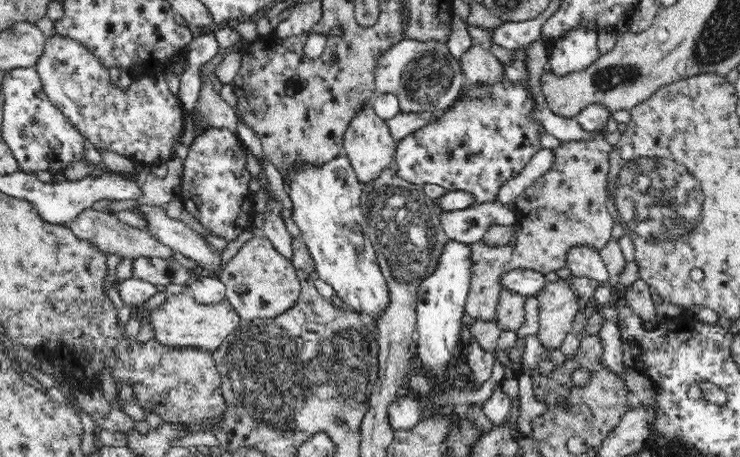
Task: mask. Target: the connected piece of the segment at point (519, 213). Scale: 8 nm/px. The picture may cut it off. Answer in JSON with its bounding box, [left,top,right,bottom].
[465,135,614,322]

